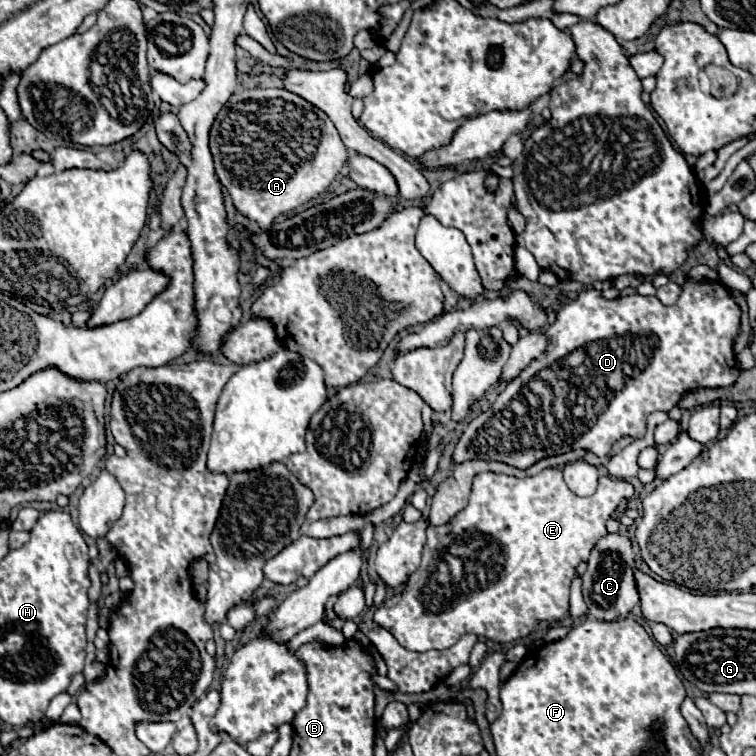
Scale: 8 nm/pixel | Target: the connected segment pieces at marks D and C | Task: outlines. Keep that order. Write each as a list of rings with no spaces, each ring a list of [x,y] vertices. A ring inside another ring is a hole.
[[[686,282],[676,304],[664,306],[656,296],[620,296],[604,300],[598,290],[582,290],[576,300],[564,304],[556,320],[546,328],[548,348],[534,358],[508,386],[496,402],[468,422],[454,446],[452,462],[496,460],[516,468],[528,468],[546,456],[570,450],[588,450],[606,456],[622,436],[642,438],[646,418],[654,410],[672,410],[684,392],[696,388],[732,386],[740,374],[732,350],[732,340],[740,328],[740,308],[720,282]]]
[[[608,534],[600,538],[588,560],[588,570],[582,574],[582,594],[588,606],[588,614],[602,622],[624,618],[640,602],[634,586],[634,552],[630,540],[622,534]]]

